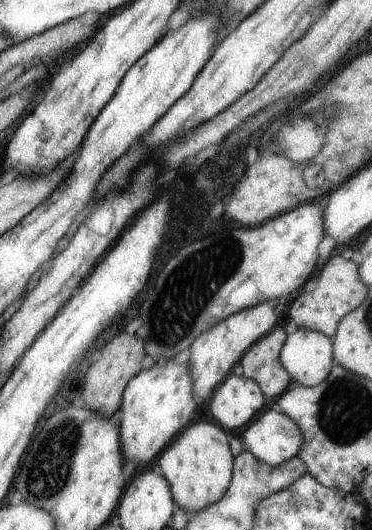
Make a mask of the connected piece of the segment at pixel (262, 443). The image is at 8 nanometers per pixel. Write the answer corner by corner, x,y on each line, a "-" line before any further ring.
273,405
258,420
251,420
240,434
247,452
273,467
297,457
303,445
299,426

